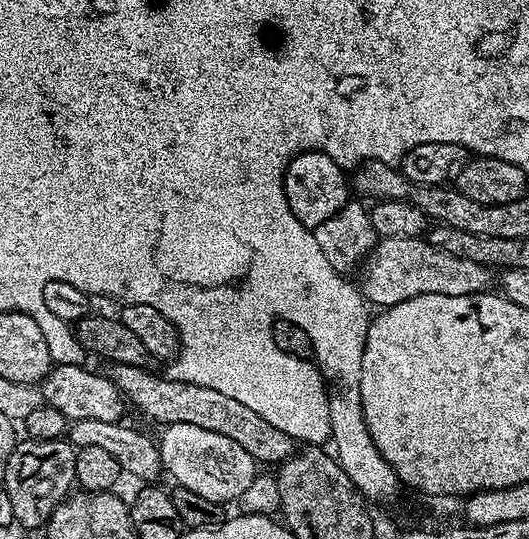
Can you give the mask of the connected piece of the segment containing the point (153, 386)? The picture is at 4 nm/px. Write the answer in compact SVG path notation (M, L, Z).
M114 364L110 367L111 383L119 389L128 403L133 402L147 418L160 422L166 428L173 424L197 424L208 432L217 432L220 436L229 436L233 444L241 444L245 452L254 458L256 463L272 462L278 464L296 453L297 442L275 428L264 417L253 412L246 404L233 400L213 388L201 388L201 384L175 382L172 378L150 374L150 369L129 364Z

